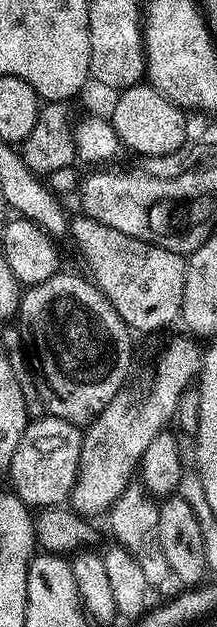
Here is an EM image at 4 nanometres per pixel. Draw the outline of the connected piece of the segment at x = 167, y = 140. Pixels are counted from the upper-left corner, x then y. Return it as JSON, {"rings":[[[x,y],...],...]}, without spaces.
{"rings":[[[138,85],[120,92],[113,103],[111,122],[122,148],[131,150],[137,157],[159,157],[175,153],[187,142],[185,135],[186,112],[175,106],[165,95],[159,94],[154,87]]]}

